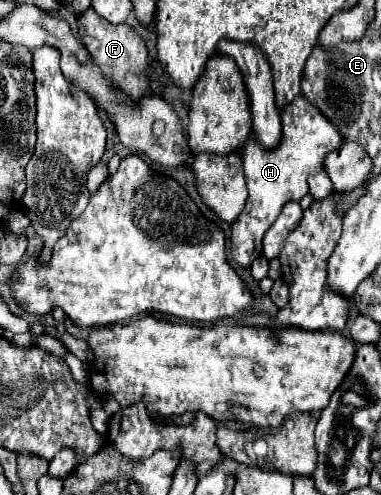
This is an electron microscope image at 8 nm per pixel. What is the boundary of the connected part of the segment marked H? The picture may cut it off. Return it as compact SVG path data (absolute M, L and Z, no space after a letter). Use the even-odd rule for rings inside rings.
M296 96L282 112L282 142L274 150L262 150L250 136L240 148L248 200L242 214L232 224L232 254L236 262L248 266L262 252L262 236L278 218L286 202L300 202L308 194L308 176L324 172L324 160L330 152L340 148L344 136L314 104L304 96Z

